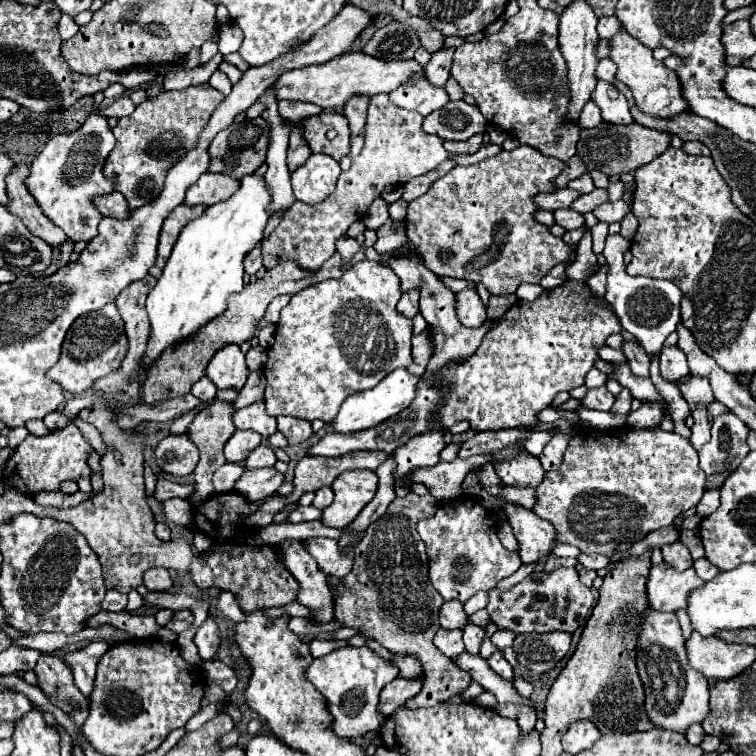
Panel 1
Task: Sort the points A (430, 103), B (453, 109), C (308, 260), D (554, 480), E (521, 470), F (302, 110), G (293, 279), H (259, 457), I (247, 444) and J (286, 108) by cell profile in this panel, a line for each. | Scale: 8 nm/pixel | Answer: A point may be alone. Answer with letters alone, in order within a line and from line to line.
A
B
C
D
E
F J
G
H
I

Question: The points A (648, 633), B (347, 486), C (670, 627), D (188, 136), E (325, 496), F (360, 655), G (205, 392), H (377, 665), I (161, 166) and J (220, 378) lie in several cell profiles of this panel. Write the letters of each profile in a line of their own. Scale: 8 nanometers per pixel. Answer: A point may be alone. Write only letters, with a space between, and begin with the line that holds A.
A C
B
D I
E
F H
G
J

